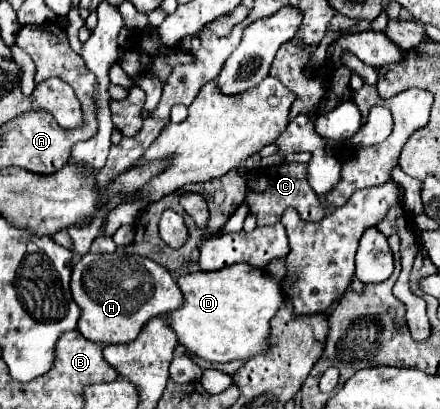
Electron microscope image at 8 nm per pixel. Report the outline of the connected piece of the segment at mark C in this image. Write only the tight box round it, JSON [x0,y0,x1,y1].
[246,162,324,226]

